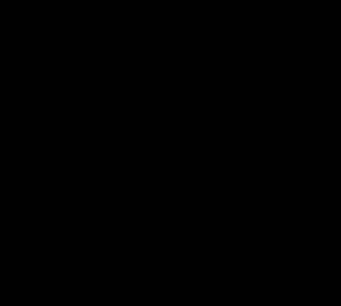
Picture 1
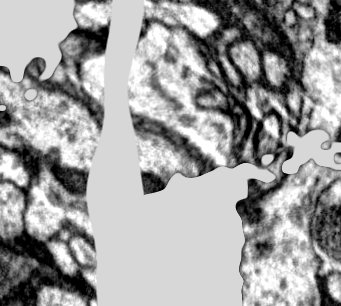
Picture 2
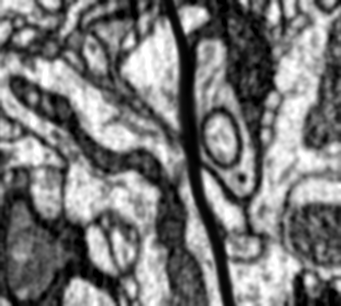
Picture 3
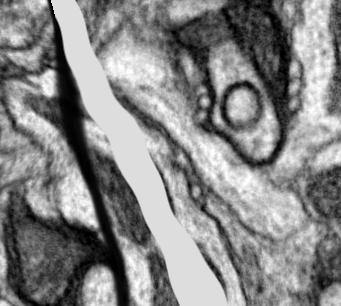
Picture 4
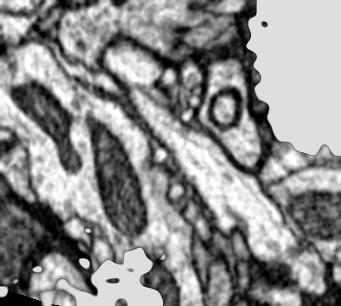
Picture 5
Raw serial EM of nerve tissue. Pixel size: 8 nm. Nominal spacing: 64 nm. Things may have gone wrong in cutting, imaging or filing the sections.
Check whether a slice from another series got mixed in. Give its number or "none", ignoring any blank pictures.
none

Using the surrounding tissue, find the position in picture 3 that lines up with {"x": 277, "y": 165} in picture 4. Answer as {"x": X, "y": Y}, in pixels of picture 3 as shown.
{"x": 258, "y": 200}

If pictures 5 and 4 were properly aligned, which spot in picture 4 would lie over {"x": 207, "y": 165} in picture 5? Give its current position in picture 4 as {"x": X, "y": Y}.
{"x": 220, "y": 167}

